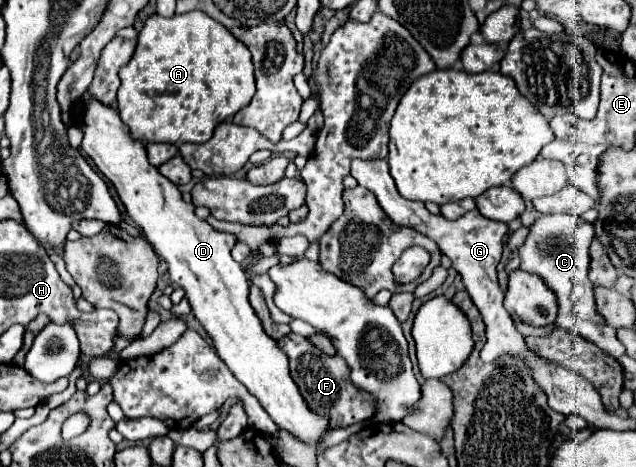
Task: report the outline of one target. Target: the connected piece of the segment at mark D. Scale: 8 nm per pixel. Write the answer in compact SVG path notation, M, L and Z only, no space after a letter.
M90 101L90 105L86 105L86 115L82 117L82 131L84 139L80 149L94 161L100 173L112 181L128 215L142 227L150 245L168 261L170 279L186 291L194 315L214 341L218 357L260 401L278 429L288 431L302 443L318 447L318 441L330 431L330 419L316 415L306 405L290 377L286 353L264 333L248 303L250 283L244 269L230 255L238 239L232 233L216 231L194 215L194 205L184 203L178 187L148 163L144 143L130 137L130 129L120 121L114 107Z

